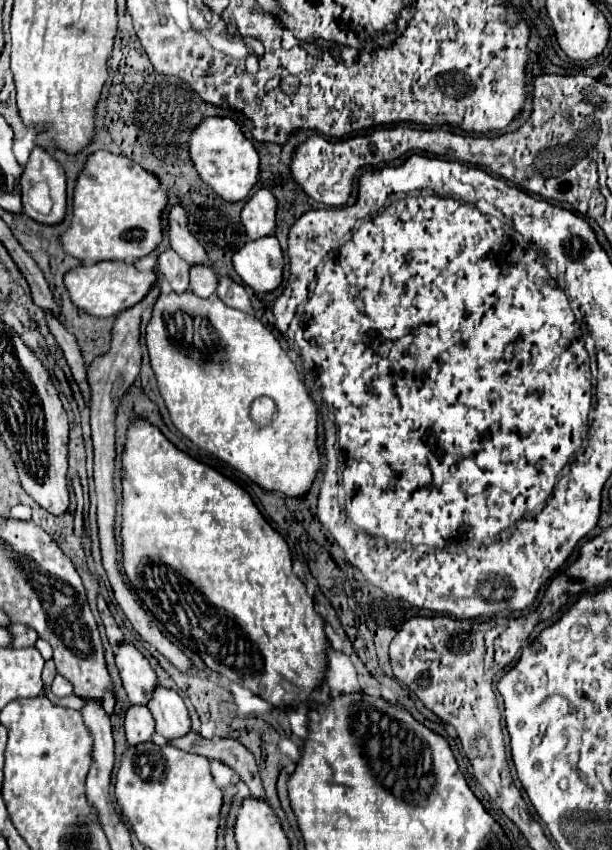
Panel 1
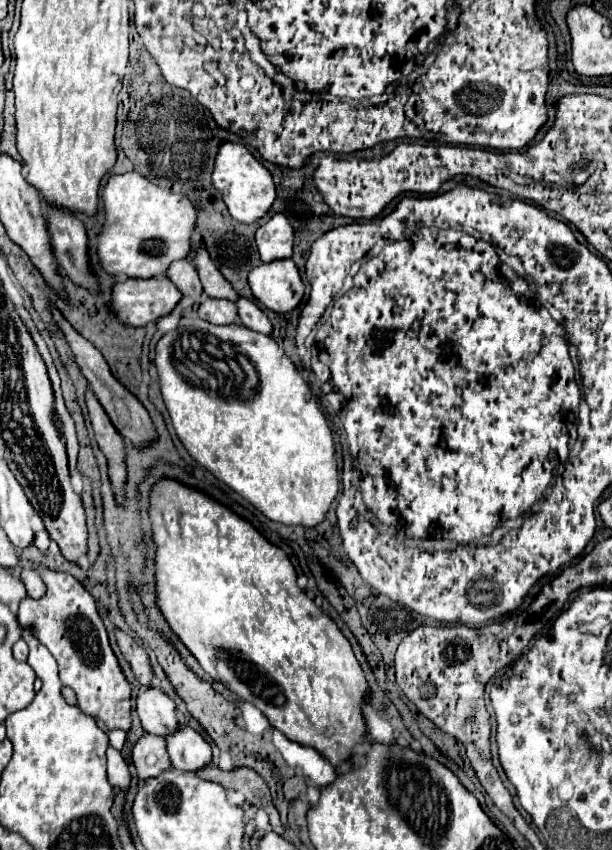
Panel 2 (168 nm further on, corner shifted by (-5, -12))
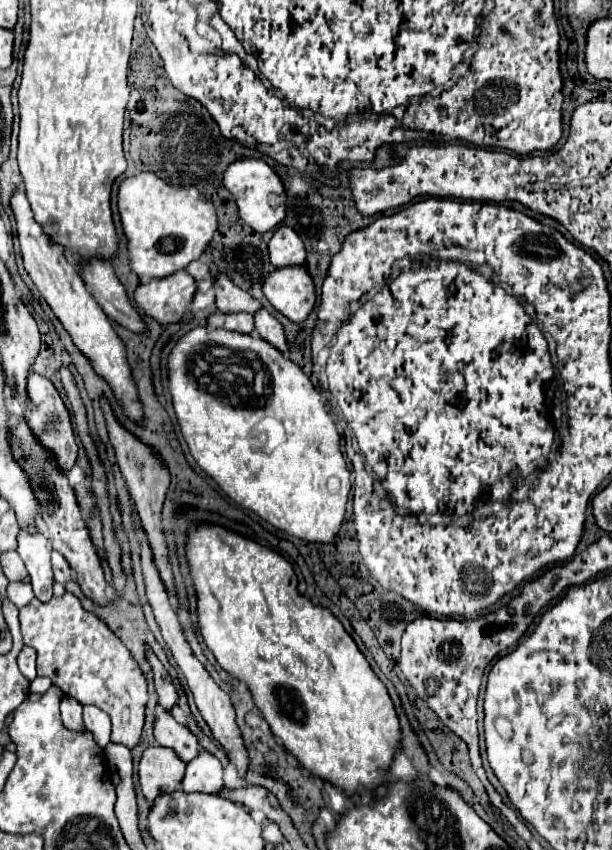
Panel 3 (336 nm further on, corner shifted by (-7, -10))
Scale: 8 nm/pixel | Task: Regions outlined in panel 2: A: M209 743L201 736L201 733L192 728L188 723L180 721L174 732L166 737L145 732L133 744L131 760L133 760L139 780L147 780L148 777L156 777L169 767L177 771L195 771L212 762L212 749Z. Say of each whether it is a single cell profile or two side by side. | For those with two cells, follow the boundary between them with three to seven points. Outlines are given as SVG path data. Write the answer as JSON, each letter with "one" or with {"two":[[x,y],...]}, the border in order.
{"A":{"two":[[165,737],[164,746],[171,766]]}}

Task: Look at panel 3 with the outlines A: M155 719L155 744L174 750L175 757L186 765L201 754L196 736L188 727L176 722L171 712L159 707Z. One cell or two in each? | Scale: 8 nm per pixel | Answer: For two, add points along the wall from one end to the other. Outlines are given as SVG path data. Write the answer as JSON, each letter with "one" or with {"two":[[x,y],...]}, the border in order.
{"A":"one"}

